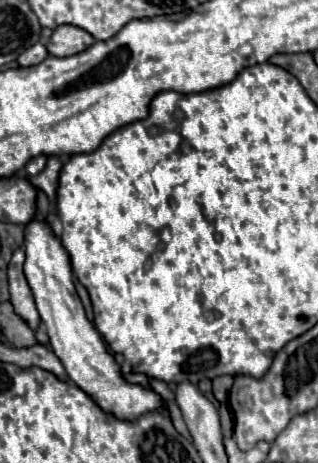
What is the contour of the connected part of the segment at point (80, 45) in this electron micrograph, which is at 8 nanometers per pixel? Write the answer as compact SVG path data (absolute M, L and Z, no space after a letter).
M60 25L54 29L50 41L46 43L46 49L50 55L68 57L68 55L76 55L76 53L84 51L94 41L96 39L88 31L84 31L76 25Z

